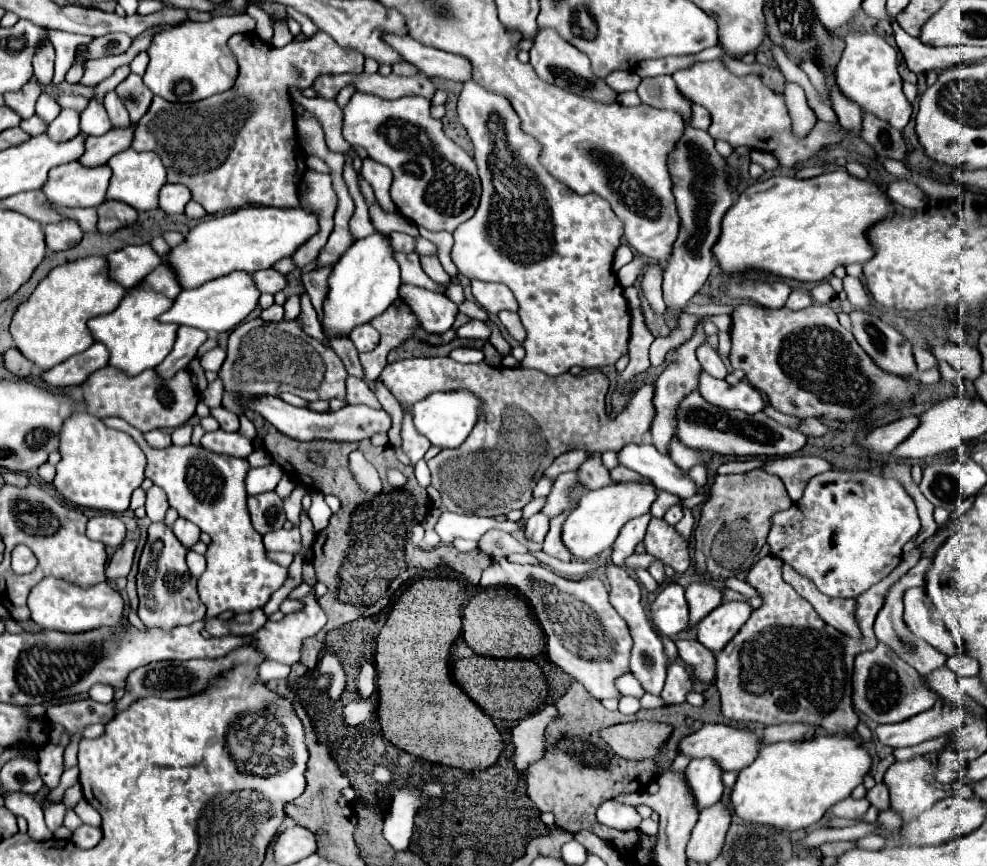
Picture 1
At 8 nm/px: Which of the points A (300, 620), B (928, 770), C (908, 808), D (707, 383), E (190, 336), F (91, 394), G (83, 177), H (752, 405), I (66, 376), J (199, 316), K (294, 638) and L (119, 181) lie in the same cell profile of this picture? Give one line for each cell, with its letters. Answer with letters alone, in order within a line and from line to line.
A K
B C
D H
E
F
G
I
J
L

